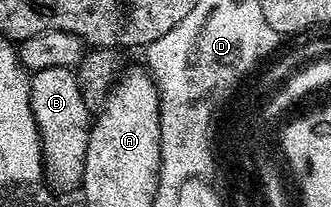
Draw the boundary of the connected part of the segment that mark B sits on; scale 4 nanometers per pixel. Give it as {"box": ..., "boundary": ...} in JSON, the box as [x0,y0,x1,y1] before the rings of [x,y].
{"box":[30,67,90,190],"boundary":[[[46,67],[30,77],[30,107],[40,132],[40,154],[44,156],[44,179],[53,190],[79,190],[84,180],[90,114],[82,99],[78,79],[72,69]]]}

